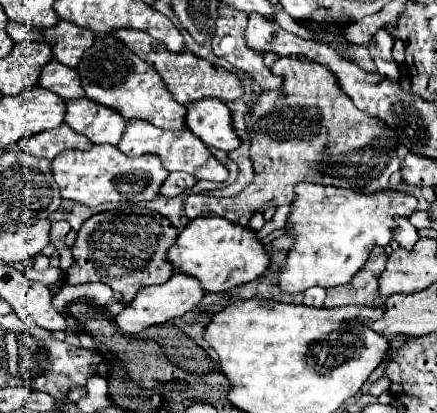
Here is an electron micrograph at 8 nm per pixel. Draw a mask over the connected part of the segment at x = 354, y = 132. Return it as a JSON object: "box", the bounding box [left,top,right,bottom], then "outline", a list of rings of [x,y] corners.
{"box":[186,58,402,224],"outline":[[[278,58],[272,66],[272,72],[284,78],[284,98],[278,98],[276,92],[262,92],[260,104],[250,110],[246,126],[250,130],[250,156],[254,162],[254,182],[244,188],[238,196],[232,198],[214,198],[204,194],[188,194],[186,198],[186,216],[192,220],[202,214],[216,214],[228,218],[234,224],[248,224],[250,214],[260,212],[266,206],[282,206],[294,200],[294,186],[298,182],[316,182],[330,184],[340,188],[354,188],[356,192],[376,192],[388,188],[388,180],[394,172],[400,170],[402,162],[396,154],[398,142],[392,128],[382,120],[370,118],[360,112],[352,100],[340,90],[338,80],[326,66],[298,60],[298,58]]]}

